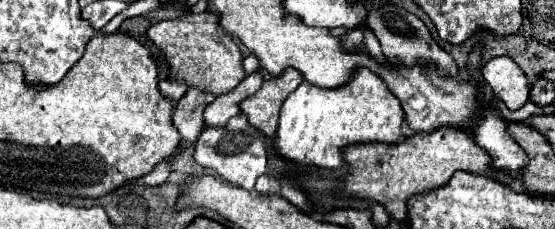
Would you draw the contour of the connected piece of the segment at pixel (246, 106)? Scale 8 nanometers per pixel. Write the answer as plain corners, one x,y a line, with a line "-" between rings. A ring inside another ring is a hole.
286,68
280,76
272,80
264,80
260,90
252,96
248,96
242,104
240,110
246,114
248,122
264,132
266,136
274,136
278,128
278,114
282,108
282,102
286,100
288,92
298,88
302,82
302,74
294,68

